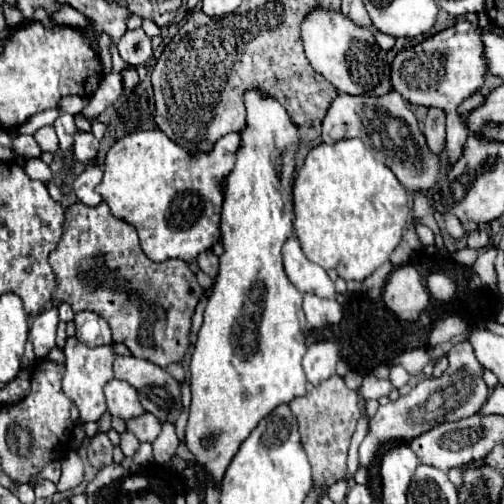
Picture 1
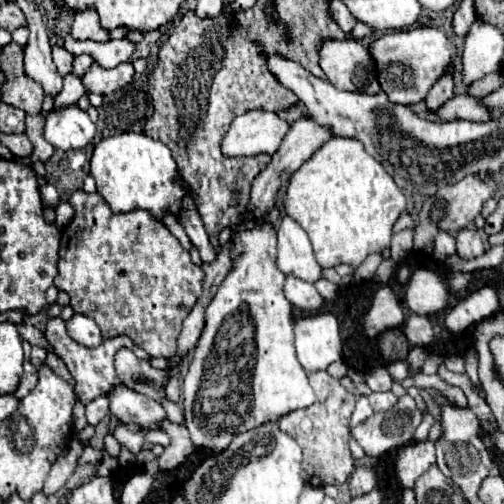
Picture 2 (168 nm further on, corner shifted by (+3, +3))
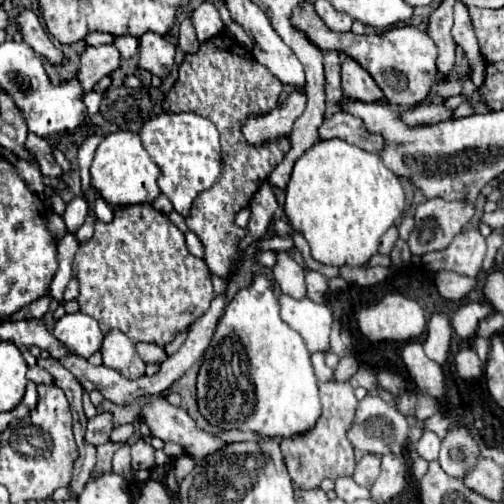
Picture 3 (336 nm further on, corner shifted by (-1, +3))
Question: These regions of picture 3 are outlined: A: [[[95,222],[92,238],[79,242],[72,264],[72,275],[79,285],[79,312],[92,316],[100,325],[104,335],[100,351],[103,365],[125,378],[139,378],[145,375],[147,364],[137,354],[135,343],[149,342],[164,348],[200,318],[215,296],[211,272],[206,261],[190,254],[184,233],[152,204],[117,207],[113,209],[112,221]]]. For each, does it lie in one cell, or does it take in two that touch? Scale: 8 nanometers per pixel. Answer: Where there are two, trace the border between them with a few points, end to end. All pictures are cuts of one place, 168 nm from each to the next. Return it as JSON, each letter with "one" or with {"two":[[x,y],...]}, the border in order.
{"A":{"two":[[104,335],[114,329],[118,329],[134,343]]}}

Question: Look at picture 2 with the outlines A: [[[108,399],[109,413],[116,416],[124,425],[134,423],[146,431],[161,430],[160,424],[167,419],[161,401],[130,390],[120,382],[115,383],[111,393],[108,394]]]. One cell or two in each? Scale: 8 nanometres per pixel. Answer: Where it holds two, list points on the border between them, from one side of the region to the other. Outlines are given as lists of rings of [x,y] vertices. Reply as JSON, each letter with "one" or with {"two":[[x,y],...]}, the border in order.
{"A":"one"}

